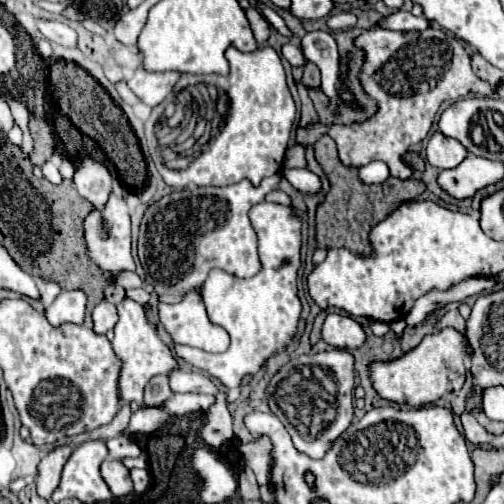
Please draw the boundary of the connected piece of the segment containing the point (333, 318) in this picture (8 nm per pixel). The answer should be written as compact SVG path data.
M330 313L322 327L322 339L338 349L356 349L366 341L366 335L352 317Z

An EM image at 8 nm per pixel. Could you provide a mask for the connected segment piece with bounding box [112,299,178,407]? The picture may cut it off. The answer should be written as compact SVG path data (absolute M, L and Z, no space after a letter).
M124 299L118 305L118 323L114 327L114 341L112 341L112 349L116 353L116 357L122 361L122 369L120 369L120 379L118 379L118 391L120 391L120 405L140 405L144 407L144 387L146 383L156 377L156 375L168 375L172 369L176 369L176 359L172 357L170 349L160 341L156 327L152 323L148 323L144 307Z

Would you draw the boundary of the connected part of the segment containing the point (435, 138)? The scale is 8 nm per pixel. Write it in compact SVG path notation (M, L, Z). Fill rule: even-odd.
M436 131L428 141L426 153L428 153L428 163L432 167L452 169L464 161L468 151L456 139L450 139L450 137L442 135L440 131Z

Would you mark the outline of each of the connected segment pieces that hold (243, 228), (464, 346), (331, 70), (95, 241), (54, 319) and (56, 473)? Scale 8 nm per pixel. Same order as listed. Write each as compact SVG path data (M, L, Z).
M276 173L254 187L240 181L228 187L196 187L174 191L150 205L144 213L138 239L138 257L146 271L146 281L154 287L162 303L178 303L188 291L198 291L212 267L236 277L252 277L260 271L256 251L256 231L248 219L250 207L262 203L274 191L282 175Z
M448 327L438 331L436 335L426 335L418 347L414 347L398 359L372 361L368 367L370 381L376 393L390 403L406 403L410 407L430 405L436 403L444 393L462 389L466 379L466 367L462 361L464 353L470 353L466 339L458 331Z
M310 31L302 37L302 49L308 61L318 65L322 73L322 91L328 97L332 113L338 113L336 103L336 75L338 75L338 47L328 31Z
M116 193L110 195L106 209L92 211L86 221L84 221L84 237L88 245L90 259L104 271L110 271L112 275L118 275L124 269L136 269L134 257L132 257L132 231L130 231L130 217L128 217L128 207L122 197Z
M62 291L58 299L46 309L46 319L52 327L60 327L64 323L84 323L86 311L86 295L82 291Z
M62 445L56 447L54 451L50 451L38 465L38 475L36 475L36 489L38 495L46 501L50 501L52 491L58 487L60 481L60 473L64 463L68 461L68 455L72 455L72 447L70 445Z

